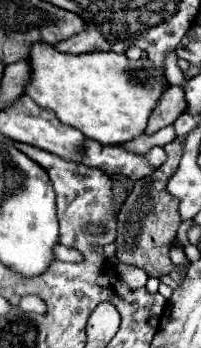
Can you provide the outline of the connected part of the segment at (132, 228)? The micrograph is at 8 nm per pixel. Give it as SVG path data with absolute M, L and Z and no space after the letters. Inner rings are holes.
M183 136L175 138L171 144L163 146L167 152L167 162L153 170L153 174L145 176L143 180L135 182L133 192L127 196L125 204L121 206L121 212L117 216L117 260L123 264L137 266L147 272L147 276L165 276L175 270L175 264L169 258L171 244L175 240L175 232L181 224L179 218L179 200L167 192L167 182L175 174L181 154L183 154Z

